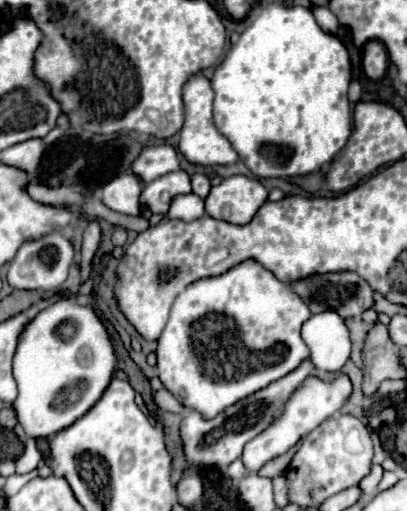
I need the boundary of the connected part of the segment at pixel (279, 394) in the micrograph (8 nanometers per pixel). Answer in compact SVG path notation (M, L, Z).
M306 359L296 371L270 383L268 387L256 391L254 395L230 405L214 419L204 419L196 411L186 413L186 417L180 423L180 437L182 437L182 449L184 449L186 461L194 463L198 467L222 469L222 467L228 467L232 461L240 459L244 445L272 423L272 417L276 417L276 413L280 413L280 405L284 405L284 401L288 401L288 397L292 395L292 389L296 389L296 385L300 385L300 381L304 381L304 377L308 377L308 373L316 373L318 377L324 377L324 379L328 377L328 373L320 375L320 371L310 363L310 359Z

